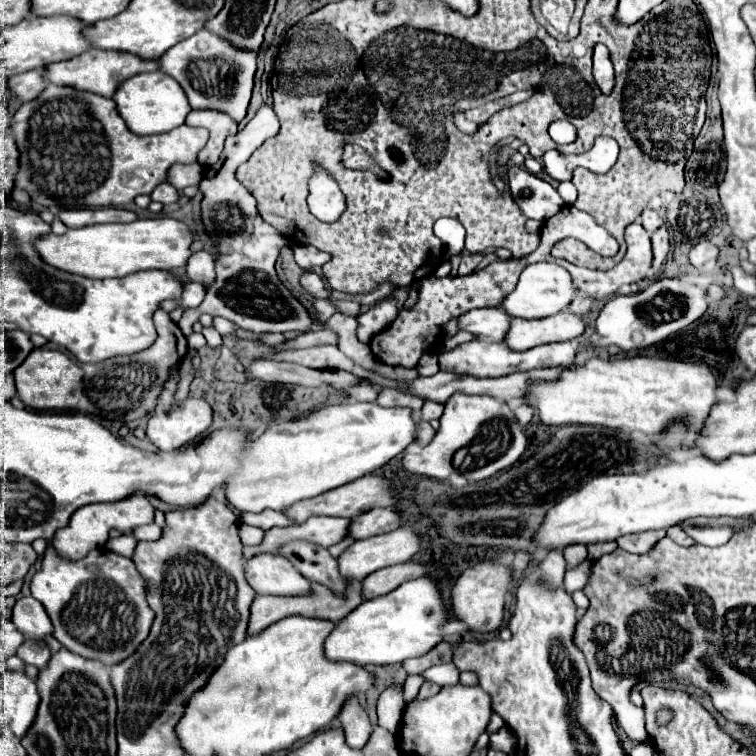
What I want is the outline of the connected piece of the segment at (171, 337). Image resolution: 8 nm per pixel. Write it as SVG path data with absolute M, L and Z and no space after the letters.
M158 310L154 314L158 338L152 348L132 354L118 356L100 364L78 364L74 358L60 350L36 348L30 356L14 370L14 384L18 398L32 410L82 410L104 420L132 422L154 410L156 400L168 378L168 370L180 364L188 352L186 336L170 320L168 312Z

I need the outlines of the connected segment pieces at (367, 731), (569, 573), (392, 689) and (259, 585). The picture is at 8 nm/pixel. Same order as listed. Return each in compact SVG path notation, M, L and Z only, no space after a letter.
M350 698L344 704L338 720L342 722L348 746L360 750L360 748L364 748L364 744L368 744L368 740L372 736L372 724L368 720L368 714L360 708L358 698Z
M584 561L578 567L567 570L564 577L565 590L569 594L577 590L582 590L587 584L591 573L591 562Z
M392 684L378 698L378 724L392 734L398 732L398 726L402 722L402 712L406 706L402 692L404 684Z
M262 552L244 562L248 584L258 594L274 596L302 596L310 592L310 582L280 554Z

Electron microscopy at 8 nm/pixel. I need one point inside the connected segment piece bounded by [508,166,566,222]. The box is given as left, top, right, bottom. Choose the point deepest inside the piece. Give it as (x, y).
(538, 200)

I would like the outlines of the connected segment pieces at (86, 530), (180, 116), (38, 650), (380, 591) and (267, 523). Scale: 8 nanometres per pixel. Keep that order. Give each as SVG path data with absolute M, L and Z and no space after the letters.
M140 494L120 500L120 502L112 502L112 504L90 504L72 514L70 524L56 532L52 544L62 556L66 556L70 560L80 560L92 548L102 548L108 540L110 530L118 530L120 534L132 534L134 528L152 524L152 522L154 522L154 508L146 500L146 496L140 496Z
M160 70L144 72L140 76L128 78L126 84L120 84L120 88L112 96L112 100L116 100L118 112L124 118L126 126L138 136L162 134L162 132L168 132L176 126L182 126L188 112L192 110L184 90L180 88L180 84L176 80L172 80L172 76L168 76Z
M26 640L20 648L18 648L18 658L24 660L24 664L32 664L38 670L46 668L48 660L50 660L50 650L44 642L34 642L34 640Z
M406 562L406 564L396 564L396 566L388 566L382 568L378 572L372 572L362 584L364 584L364 598L376 598L376 596L384 596L392 590L396 590L400 584L404 584L406 580L412 578L420 578L426 576L428 570L422 564L416 562Z
M264 510L260 514L242 514L242 522L250 526L258 526L262 530L274 528L274 526L292 526L294 522L284 514L284 512L274 512L274 510Z

